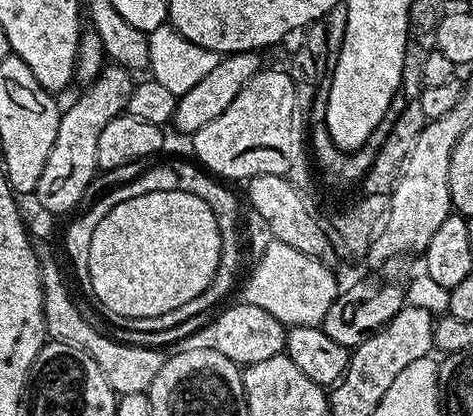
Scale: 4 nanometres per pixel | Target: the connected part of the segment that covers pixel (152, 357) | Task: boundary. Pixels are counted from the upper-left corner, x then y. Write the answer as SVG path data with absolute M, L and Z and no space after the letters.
M44 264L41 269L43 279L43 323L45 333L50 340L64 341L70 345L76 345L78 349L84 349L101 367L101 375L109 379L109 387L114 389L116 394L124 393L146 393L151 388L157 371L161 371L165 357L155 349L142 349L139 345L122 345L103 333L98 333L89 322L83 318L81 310L75 306L63 277L55 265Z

